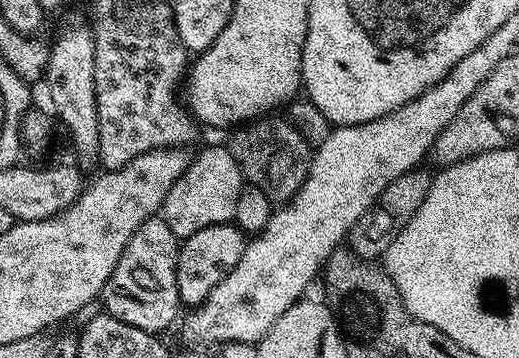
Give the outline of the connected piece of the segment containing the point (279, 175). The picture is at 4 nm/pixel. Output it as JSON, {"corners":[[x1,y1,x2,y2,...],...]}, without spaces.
{"corners":[[260,117,230,132,229,150,243,170,244,180,260,187,275,205,286,203,298,193,307,180,313,158,312,148,303,134,295,128,294,122,284,119,275,119,270,123,270,118]]}

